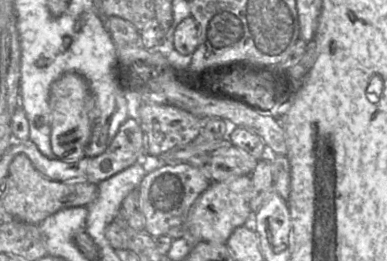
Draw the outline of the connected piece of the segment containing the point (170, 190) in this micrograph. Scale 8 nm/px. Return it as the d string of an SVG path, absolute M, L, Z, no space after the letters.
M190 164L166 165L149 171L138 189L146 232L153 238L161 235L172 239L188 237L190 209L211 183L198 168Z

